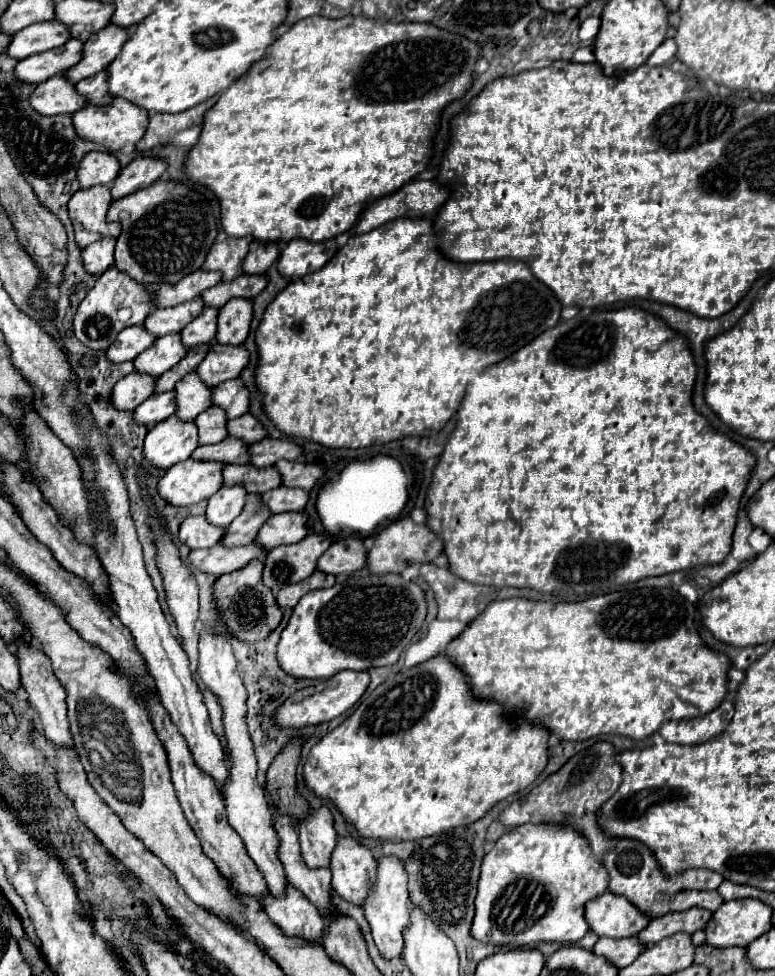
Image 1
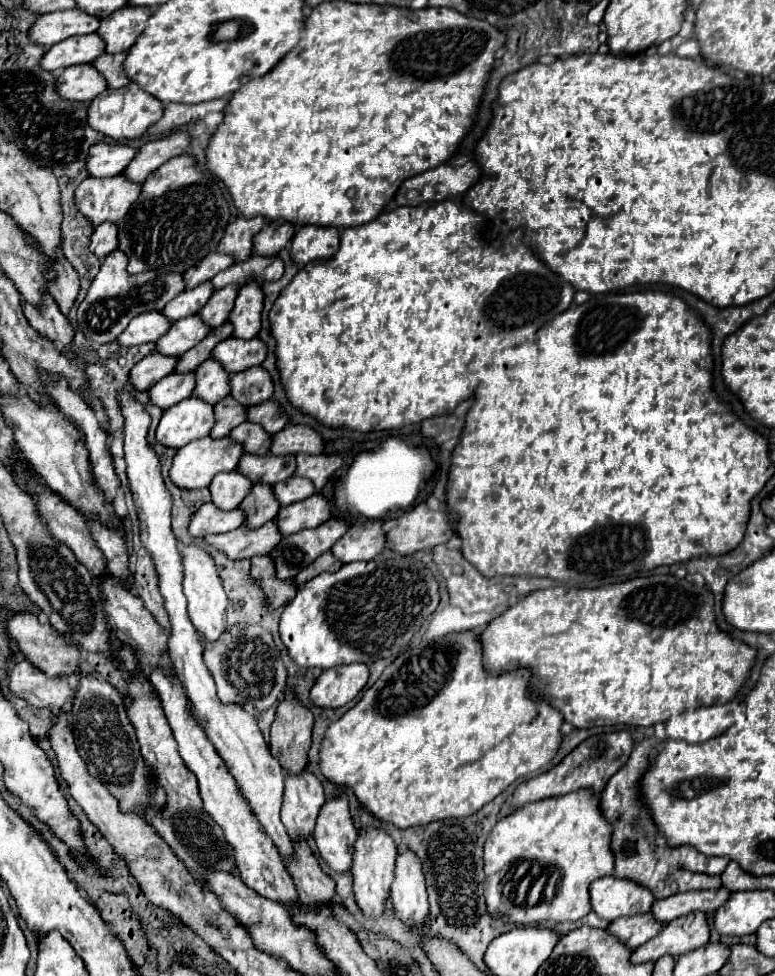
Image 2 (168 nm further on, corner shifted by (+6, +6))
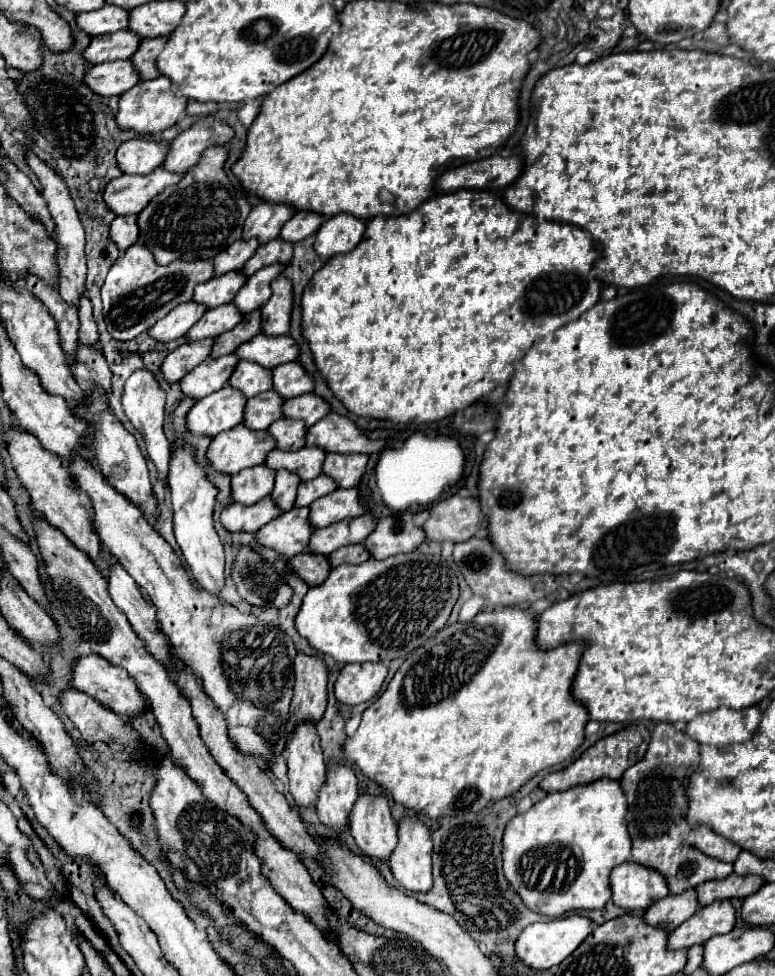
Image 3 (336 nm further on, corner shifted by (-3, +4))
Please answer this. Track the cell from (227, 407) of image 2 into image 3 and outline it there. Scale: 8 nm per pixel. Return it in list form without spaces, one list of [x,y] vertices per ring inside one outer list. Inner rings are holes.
[[[273,390],[261,392],[247,400],[243,424],[251,430],[267,430],[269,424],[281,418],[281,400]]]

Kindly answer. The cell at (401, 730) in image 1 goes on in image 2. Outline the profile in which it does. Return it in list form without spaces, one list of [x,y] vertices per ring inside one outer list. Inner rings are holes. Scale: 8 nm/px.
[[[464,630],[456,634],[446,634],[438,640],[432,640],[430,644],[420,644],[414,650],[408,650],[400,654],[392,664],[388,664],[382,672],[382,676],[376,680],[372,688],[364,692],[360,702],[350,708],[338,722],[330,724],[326,730],[326,736],[320,746],[320,770],[322,774],[340,784],[340,786],[350,786],[358,800],[380,820],[392,822],[398,828],[410,828],[410,826],[420,826],[420,824],[430,824],[436,820],[446,820],[446,818],[462,818],[462,816],[472,816],[478,812],[484,804],[494,800],[498,794],[502,794],[514,780],[546,766],[558,752],[560,748],[560,726],[564,722],[562,714],[556,712],[548,702],[540,700],[534,702],[528,692],[530,684],[530,672],[524,668],[512,670],[512,672],[502,672],[498,676],[492,676],[484,670],[482,662],[482,640],[478,630]]]

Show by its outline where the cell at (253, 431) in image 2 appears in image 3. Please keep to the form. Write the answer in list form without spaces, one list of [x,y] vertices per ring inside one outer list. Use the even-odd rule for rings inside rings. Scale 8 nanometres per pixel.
[[[279,418],[277,422],[273,422],[267,432],[275,438],[275,448],[283,450],[283,452],[293,452],[303,448],[303,436],[305,436],[305,424],[299,420],[287,420],[287,418]]]

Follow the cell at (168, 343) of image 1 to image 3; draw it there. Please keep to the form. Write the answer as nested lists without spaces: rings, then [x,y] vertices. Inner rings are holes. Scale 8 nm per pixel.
[[[223,304],[215,310],[207,310],[197,324],[191,326],[191,330],[185,334],[187,342],[197,342],[205,338],[217,338],[219,334],[227,332],[231,326],[239,324],[243,320],[241,312],[233,304]]]

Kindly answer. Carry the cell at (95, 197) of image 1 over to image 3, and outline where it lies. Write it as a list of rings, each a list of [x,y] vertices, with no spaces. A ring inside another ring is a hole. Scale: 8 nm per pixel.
[[[157,168],[145,176],[119,176],[105,186],[103,202],[107,210],[117,216],[135,216],[149,204],[153,196],[179,180],[181,174],[173,174],[163,168]]]

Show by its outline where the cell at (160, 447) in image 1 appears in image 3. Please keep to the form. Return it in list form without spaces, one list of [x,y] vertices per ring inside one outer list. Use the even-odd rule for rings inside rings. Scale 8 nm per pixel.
[[[229,386],[201,398],[187,412],[187,428],[195,436],[217,436],[219,432],[231,430],[243,422],[245,396],[239,396]]]

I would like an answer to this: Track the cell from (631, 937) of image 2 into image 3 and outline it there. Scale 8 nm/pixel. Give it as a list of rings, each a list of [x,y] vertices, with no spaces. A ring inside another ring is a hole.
[[[691,888],[679,896],[669,894],[667,898],[651,904],[643,914],[643,922],[673,932],[679,924],[683,924],[689,916],[693,916],[697,908],[699,904],[695,902],[695,890]]]

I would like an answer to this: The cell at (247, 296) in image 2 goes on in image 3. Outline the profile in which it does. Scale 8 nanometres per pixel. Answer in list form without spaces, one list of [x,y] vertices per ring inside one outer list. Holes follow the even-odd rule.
[[[283,276],[271,282],[271,298],[259,308],[261,310],[261,332],[267,336],[281,336],[289,332],[289,316],[293,290],[291,282]]]

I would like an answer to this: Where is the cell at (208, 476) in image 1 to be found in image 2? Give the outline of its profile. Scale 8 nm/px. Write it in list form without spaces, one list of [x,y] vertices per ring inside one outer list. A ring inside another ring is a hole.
[[[206,436],[206,438],[198,438],[186,446],[182,446],[176,456],[174,456],[174,464],[170,468],[170,478],[174,480],[176,486],[180,488],[188,488],[188,490],[194,490],[194,488],[204,488],[204,486],[210,486],[212,478],[220,472],[232,472],[236,470],[240,458],[242,458],[244,450],[242,450],[242,444],[240,442],[234,442],[230,436],[224,436],[224,438],[212,438],[212,436]]]

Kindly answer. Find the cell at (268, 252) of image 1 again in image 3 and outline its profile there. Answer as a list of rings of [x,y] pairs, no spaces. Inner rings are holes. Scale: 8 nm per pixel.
[[[295,212],[287,222],[285,226],[281,228],[281,234],[279,238],[285,240],[285,242],[299,242],[311,234],[317,232],[317,228],[321,226],[323,222],[323,216],[311,216],[311,212]]]

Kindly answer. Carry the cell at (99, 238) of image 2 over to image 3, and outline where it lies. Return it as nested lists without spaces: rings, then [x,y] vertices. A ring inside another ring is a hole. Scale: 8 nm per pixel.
[[[117,216],[111,222],[111,240],[117,244],[121,252],[125,252],[139,238],[139,230],[135,224],[135,216]]]

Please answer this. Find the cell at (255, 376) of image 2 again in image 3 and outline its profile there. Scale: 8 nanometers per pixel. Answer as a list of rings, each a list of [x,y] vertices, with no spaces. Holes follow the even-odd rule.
[[[287,362],[271,370],[273,390],[283,398],[295,398],[305,392],[313,392],[313,378],[303,370],[299,362]]]

